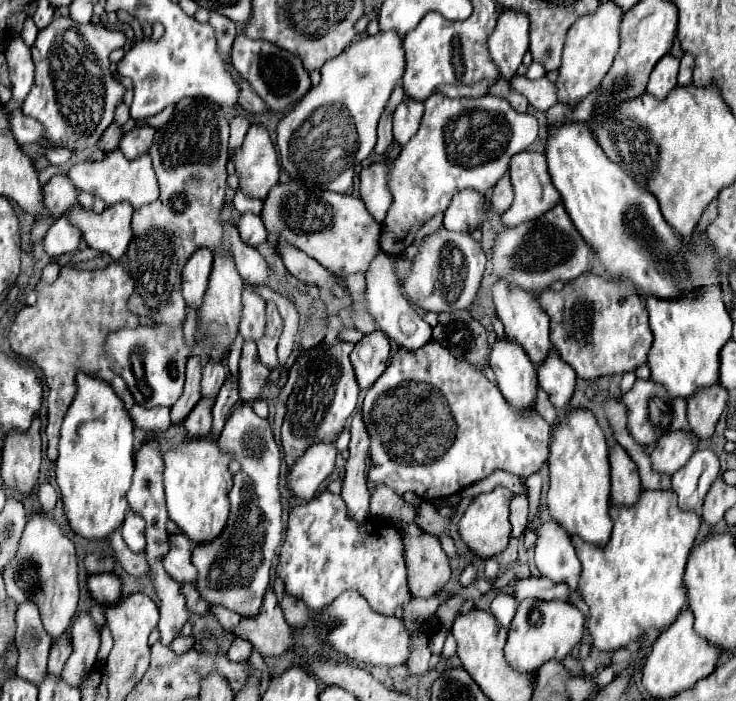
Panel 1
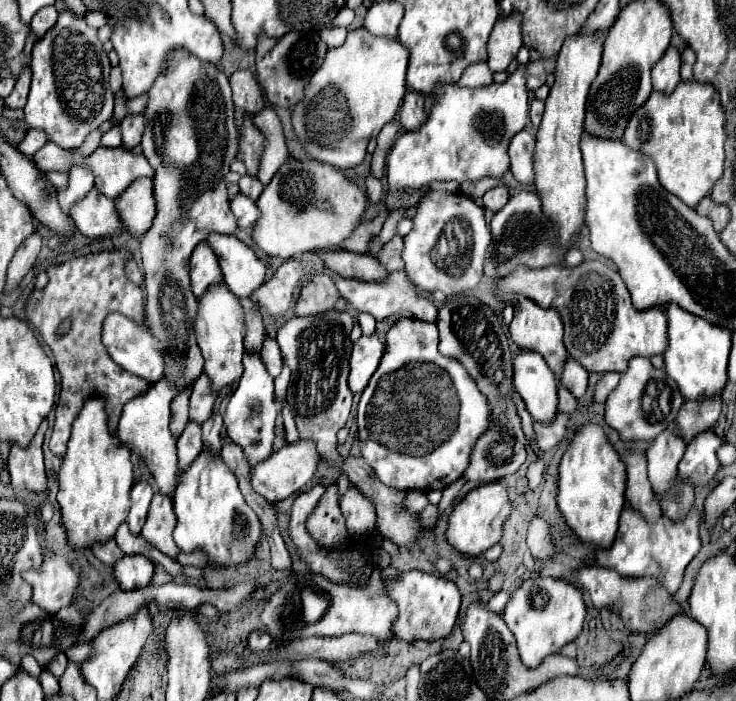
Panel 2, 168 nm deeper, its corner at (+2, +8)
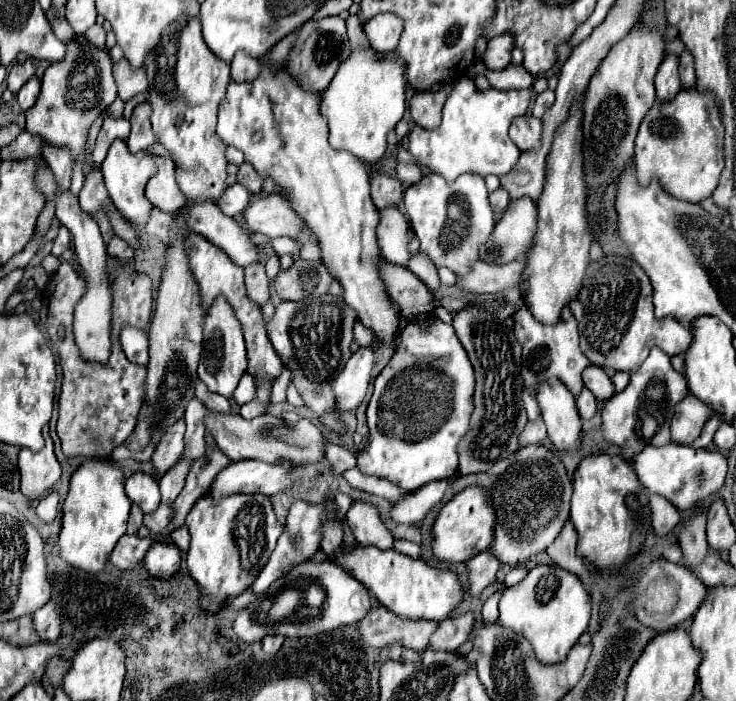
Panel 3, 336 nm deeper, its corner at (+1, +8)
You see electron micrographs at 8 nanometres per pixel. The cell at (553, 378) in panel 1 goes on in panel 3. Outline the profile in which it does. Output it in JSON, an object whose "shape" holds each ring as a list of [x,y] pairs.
{"shape":[[[589,365],[583,371],[583,383],[599,401],[607,401],[613,395],[613,383],[611,383],[611,379],[605,375],[605,371],[601,367]]]}

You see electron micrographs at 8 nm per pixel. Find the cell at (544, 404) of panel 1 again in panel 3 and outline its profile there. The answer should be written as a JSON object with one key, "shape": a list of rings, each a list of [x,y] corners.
{"shape":[[[581,389],[581,393],[577,395],[577,409],[583,419],[591,419],[595,415],[597,399],[593,397],[593,393],[589,393],[589,389]]]}

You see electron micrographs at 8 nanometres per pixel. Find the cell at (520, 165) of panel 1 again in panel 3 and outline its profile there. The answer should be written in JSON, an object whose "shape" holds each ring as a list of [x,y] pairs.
{"shape":[[[533,115],[519,117],[509,127],[509,137],[519,147],[521,153],[539,151],[541,145],[543,145],[541,135],[543,135],[543,123],[539,119],[535,119]]]}

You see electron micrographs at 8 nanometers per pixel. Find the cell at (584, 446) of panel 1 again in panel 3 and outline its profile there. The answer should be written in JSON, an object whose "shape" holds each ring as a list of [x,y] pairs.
{"shape":[[[597,453],[585,457],[579,467],[573,473],[573,497],[571,497],[571,511],[569,517],[575,525],[575,531],[579,535],[579,545],[577,553],[587,559],[591,565],[597,569],[611,569],[623,565],[627,559],[631,559],[643,545],[643,539],[649,533],[653,533],[649,525],[649,505],[647,505],[647,491],[643,485],[637,481],[633,465],[619,457],[619,455],[607,455],[607,453]]]}

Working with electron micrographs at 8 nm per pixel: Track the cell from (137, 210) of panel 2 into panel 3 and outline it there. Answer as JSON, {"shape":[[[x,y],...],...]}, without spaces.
{"shape":[[[157,157],[157,167],[157,175],[153,175],[145,187],[145,197],[155,209],[175,213],[183,205],[183,197],[175,183],[173,161],[169,161],[169,157]]]}

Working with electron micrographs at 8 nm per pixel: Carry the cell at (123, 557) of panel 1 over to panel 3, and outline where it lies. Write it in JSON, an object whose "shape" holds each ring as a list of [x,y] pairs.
{"shape":[[[133,505],[129,525],[127,525],[127,535],[137,535],[141,525],[143,525],[143,513],[141,513],[141,509],[137,509],[137,505]]]}

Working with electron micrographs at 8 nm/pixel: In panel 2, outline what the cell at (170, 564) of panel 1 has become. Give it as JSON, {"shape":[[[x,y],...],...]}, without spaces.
{"shape":[[[156,493],[148,511],[148,521],[142,527],[142,537],[158,547],[168,557],[176,559],[178,545],[174,543],[174,527],[176,527],[176,515],[172,513],[172,497],[164,497],[164,493]]]}

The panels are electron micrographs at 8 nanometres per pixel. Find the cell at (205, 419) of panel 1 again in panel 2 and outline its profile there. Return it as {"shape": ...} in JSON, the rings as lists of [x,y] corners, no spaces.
{"shape":[[[188,423],[184,433],[178,439],[178,473],[176,479],[180,479],[180,473],[192,463],[202,451],[202,439],[200,439],[200,425]]]}

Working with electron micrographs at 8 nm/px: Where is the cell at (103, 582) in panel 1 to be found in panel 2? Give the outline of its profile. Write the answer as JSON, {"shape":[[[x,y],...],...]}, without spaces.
{"shape":[[[126,555],[114,565],[114,575],[120,589],[142,589],[152,583],[154,561],[144,555]]]}

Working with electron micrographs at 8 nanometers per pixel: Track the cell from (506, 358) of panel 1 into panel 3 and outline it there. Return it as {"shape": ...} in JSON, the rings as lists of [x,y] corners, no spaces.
{"shape":[[[557,379],[539,383],[535,399],[539,403],[551,443],[557,449],[577,449],[581,419],[575,407],[575,397],[565,389],[565,385],[561,385]]]}

